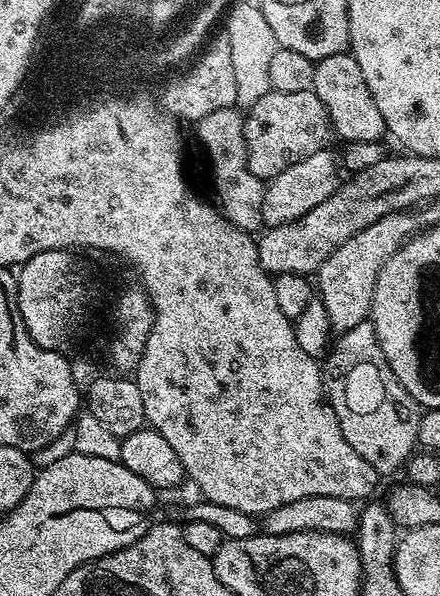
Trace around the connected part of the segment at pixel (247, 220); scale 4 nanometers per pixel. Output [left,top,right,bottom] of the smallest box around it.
[196,108,266,231]

